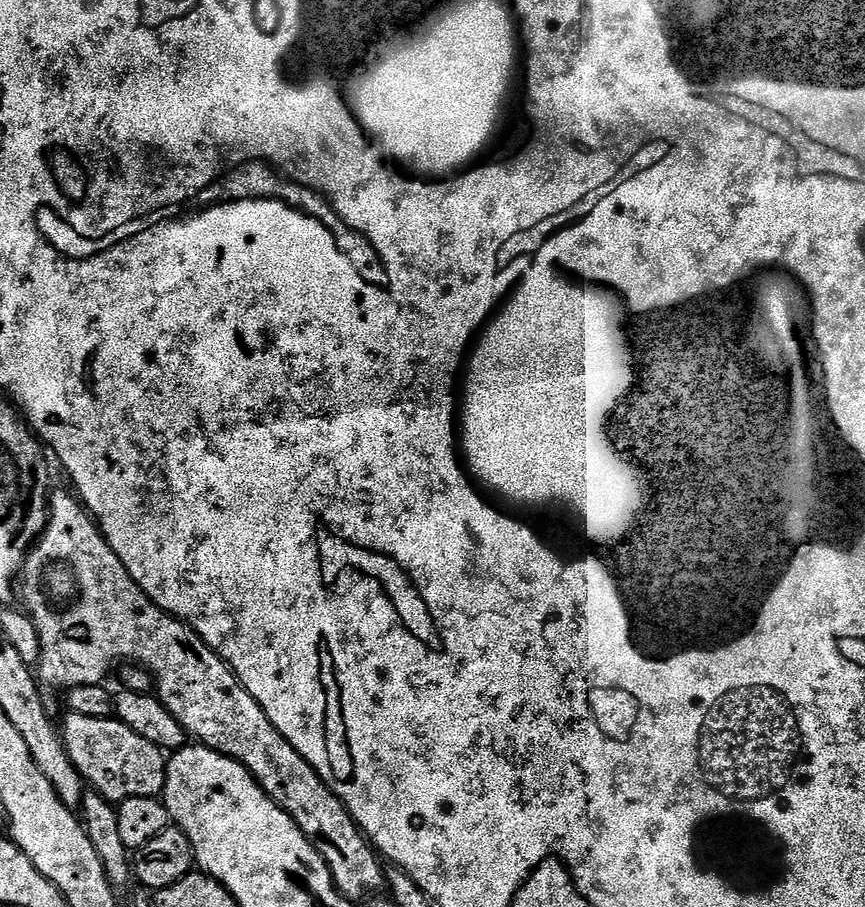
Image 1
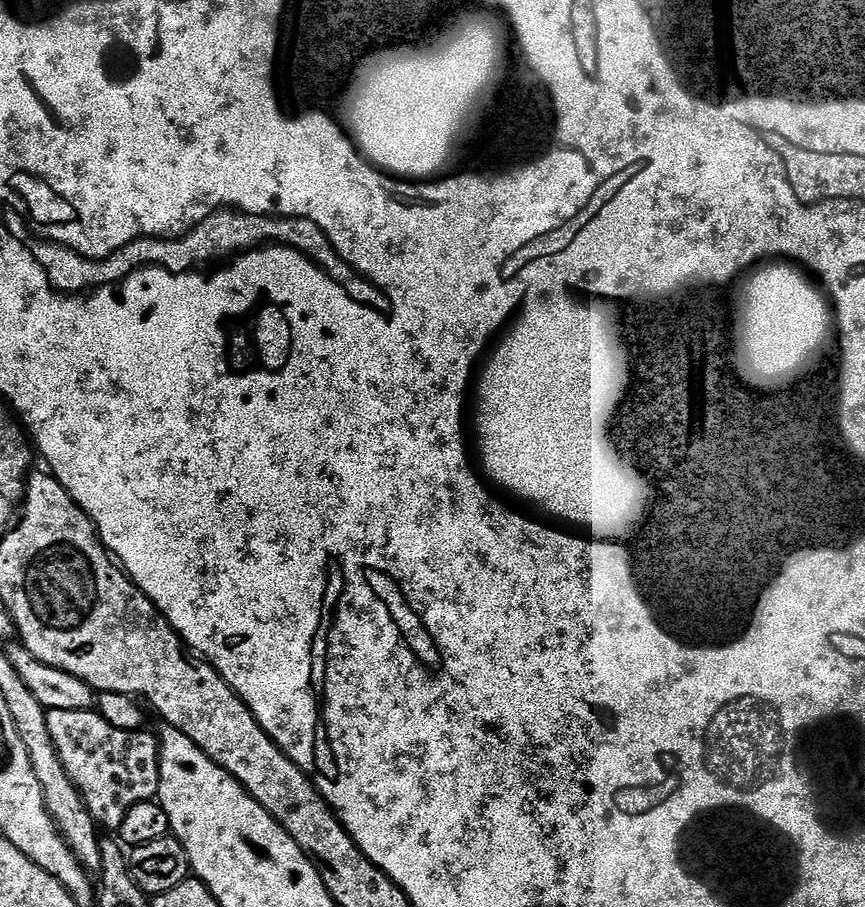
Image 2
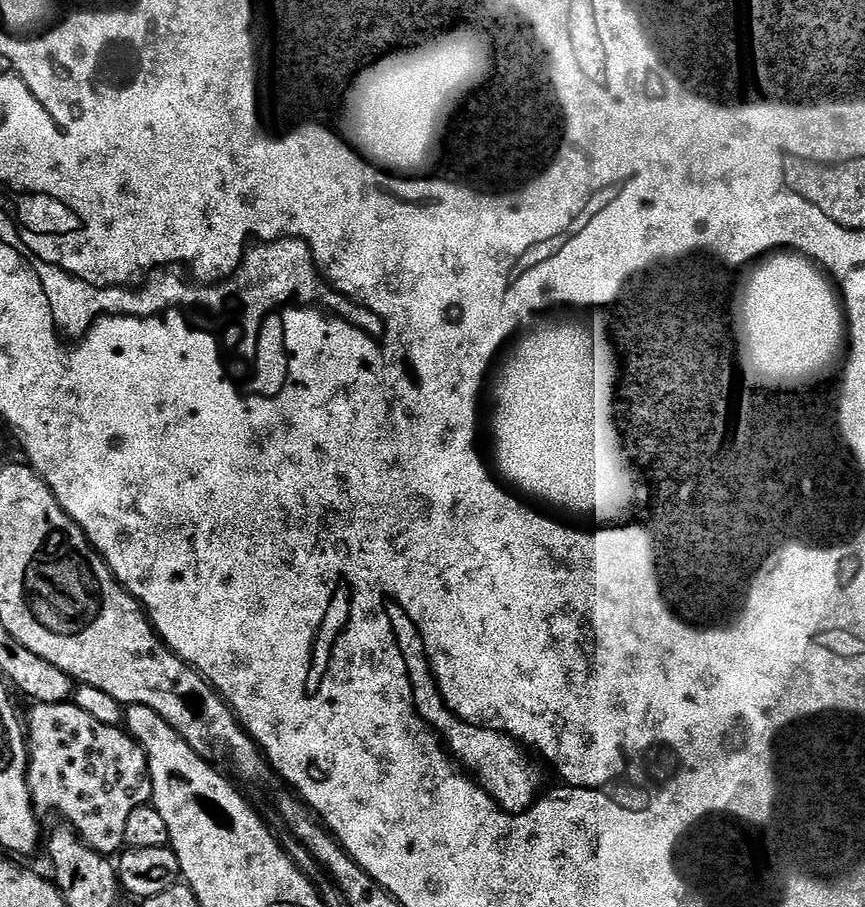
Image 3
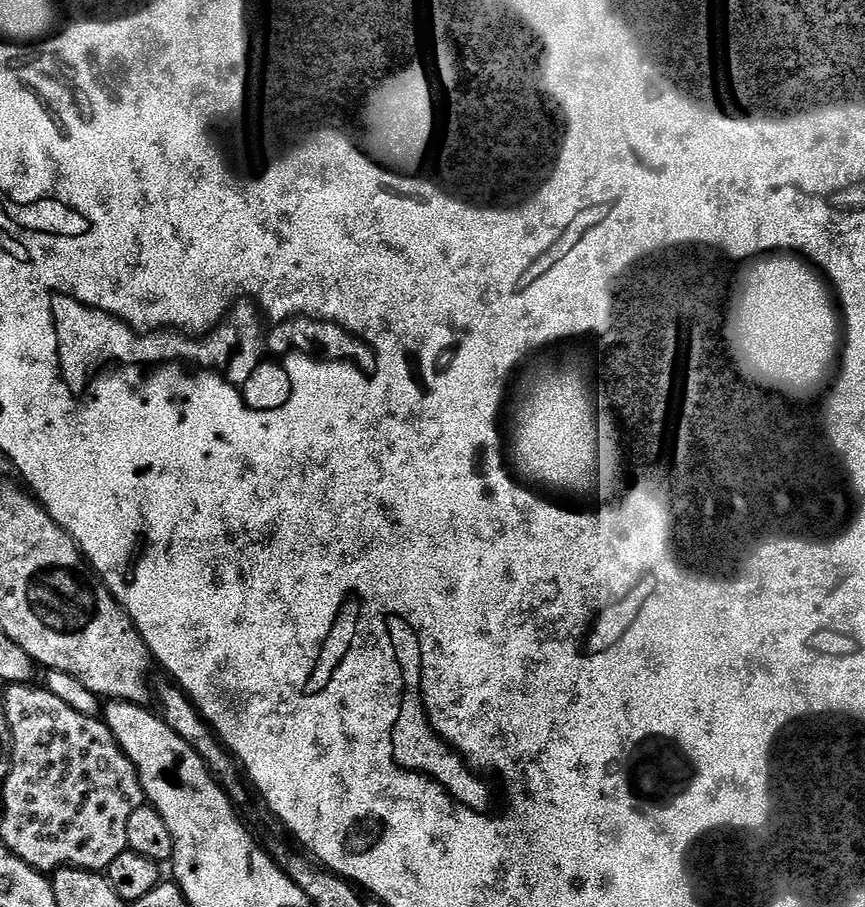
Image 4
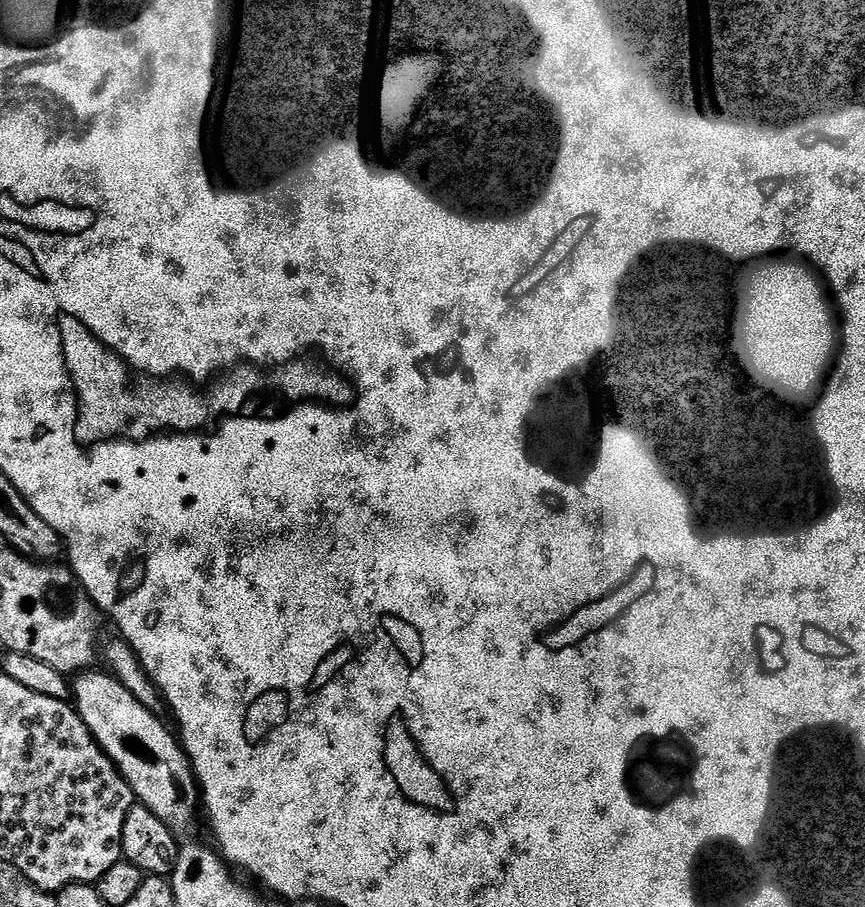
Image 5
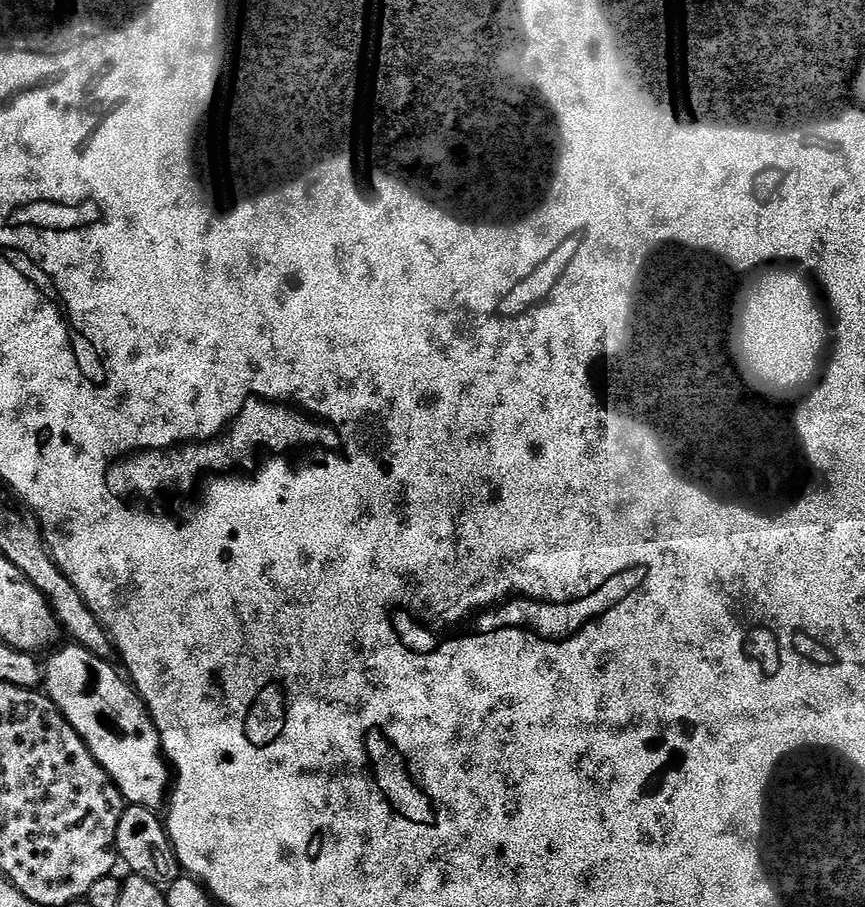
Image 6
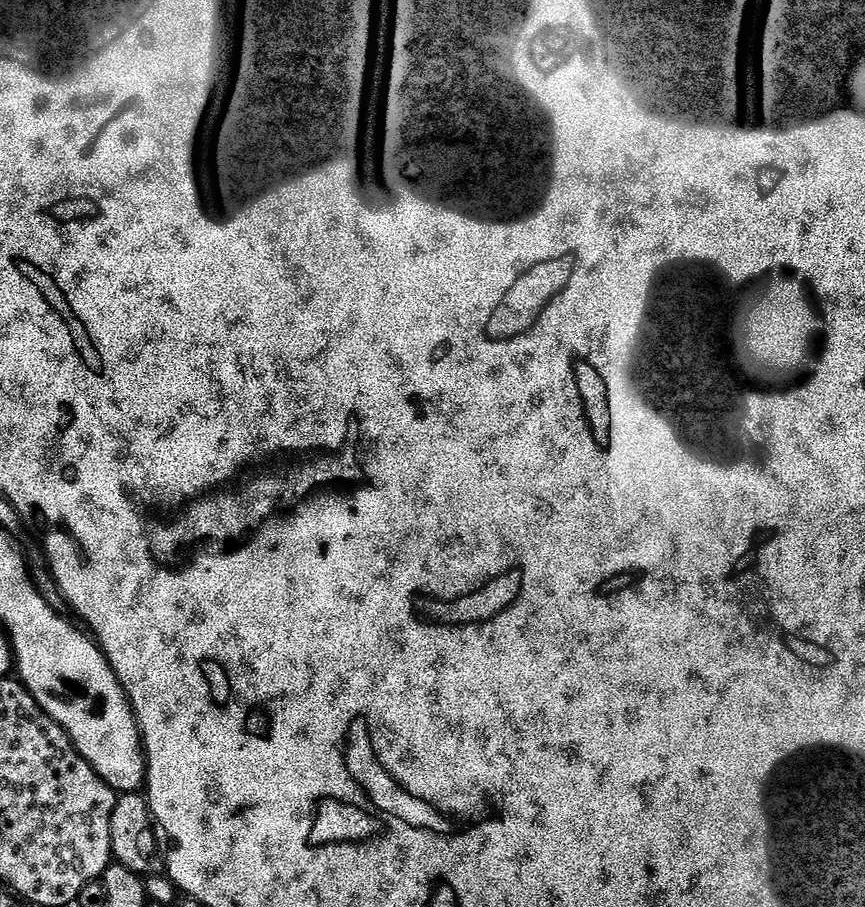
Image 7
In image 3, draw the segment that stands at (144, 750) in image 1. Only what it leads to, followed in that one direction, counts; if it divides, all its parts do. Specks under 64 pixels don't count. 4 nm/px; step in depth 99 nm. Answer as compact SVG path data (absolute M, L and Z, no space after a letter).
M74 702L66 704L33 703L26 716L28 745L28 789L32 806L37 813L57 812L63 823L73 828L84 843L109 858L125 847L126 822L138 806L152 798L152 779L148 773L148 759L140 743L123 727L115 728L97 722Z

